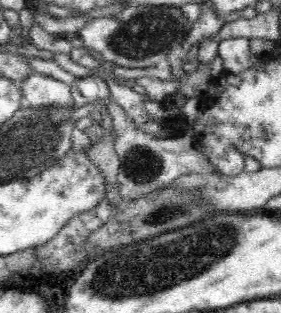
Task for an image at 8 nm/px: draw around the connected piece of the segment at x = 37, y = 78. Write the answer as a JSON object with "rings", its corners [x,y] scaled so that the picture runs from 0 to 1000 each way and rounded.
{"rings":[[[121,227],[75,265],[75,310],[85,332],[114,348],[263,342],[263,316],[249,300],[249,272],[185,259],[178,243]]]}

